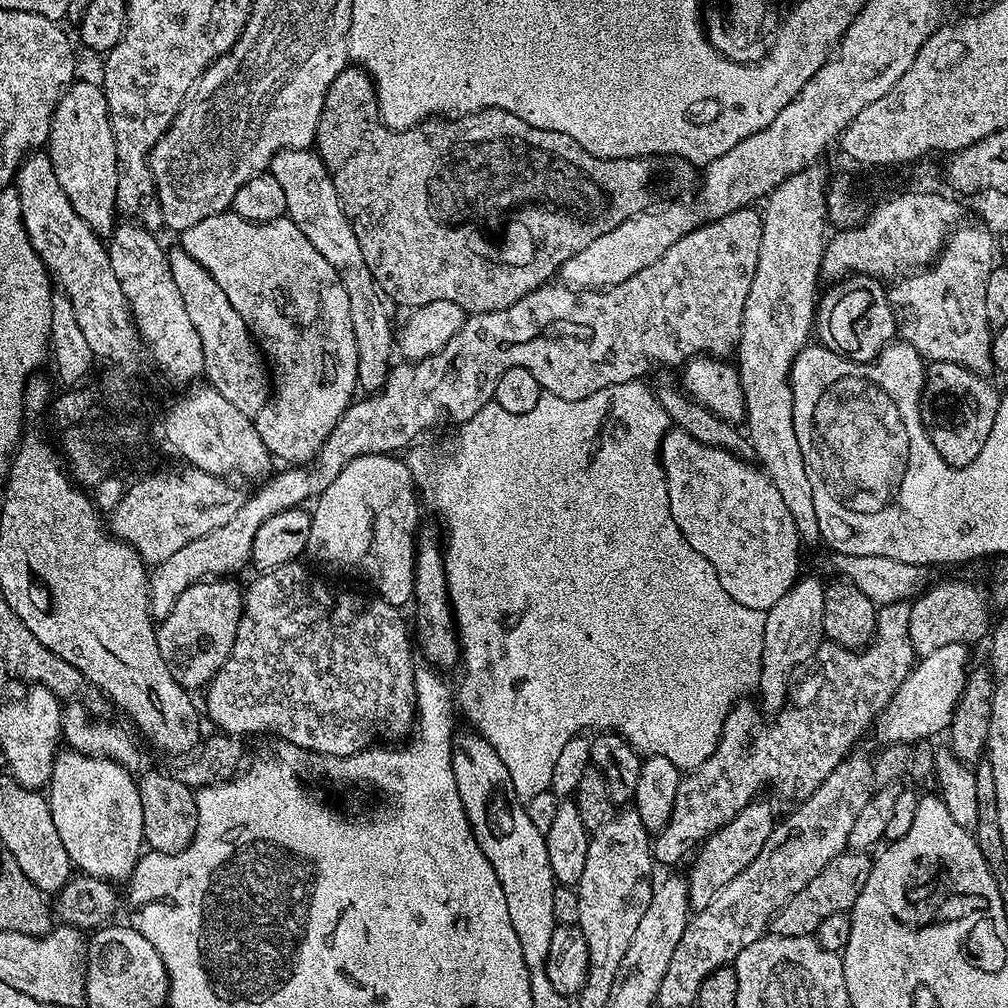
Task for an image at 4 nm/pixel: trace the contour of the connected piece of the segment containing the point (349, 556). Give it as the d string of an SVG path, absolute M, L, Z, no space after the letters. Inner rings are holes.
M395 455L387 456L359 456L354 458L354 462L350 462L342 470L342 474L338 474L338 478L334 478L334 482L330 482L330 486L326 486L326 490L321 496L315 497L314 505L311 509L312 521L310 522L310 542L308 543L307 555L313 556L320 564L325 564L328 568L337 568L340 572L353 572L356 576L361 576L364 580L369 580L373 584L375 595L381 600L390 602L395 608L403 609L404 604L411 605L414 597L414 570L416 569L416 542L418 539L418 531L416 532L416 523L420 520L420 508L418 503L418 489L416 483L412 481L412 475L408 469L407 463L403 459L397 458Z

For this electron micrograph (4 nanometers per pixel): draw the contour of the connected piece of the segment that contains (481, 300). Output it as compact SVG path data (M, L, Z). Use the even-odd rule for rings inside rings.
M359 66L344 68L329 86L318 122L314 148L328 167L342 210L350 222L350 230L354 230L354 238L358 238L362 258L366 258L366 266L370 266L370 274L381 293L391 303L393 300L394 303L401 304L404 310L445 300L457 304L465 314L505 309L551 281L566 259L572 258L585 247L585 244L580 244L580 240L576 240L576 176L626 176L627 167L633 161L629 155L610 156L594 152L570 132L532 124L530 120L522 120L496 104L481 104L478 108L465 109L453 118L426 119L419 126L403 130L390 128L381 120L372 77Z

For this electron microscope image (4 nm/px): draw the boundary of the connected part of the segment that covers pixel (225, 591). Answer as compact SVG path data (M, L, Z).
M232 578L199 580L174 602L174 610L170 610L166 619L159 621L156 637L162 662L166 662L174 682L183 688L203 689L215 678L234 646L244 609L244 592L234 581Z

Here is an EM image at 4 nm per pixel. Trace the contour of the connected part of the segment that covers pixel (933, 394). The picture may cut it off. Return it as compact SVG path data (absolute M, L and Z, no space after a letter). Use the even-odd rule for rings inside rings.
M931 361L924 370L920 395L920 420L934 450L951 468L970 466L988 445L990 430L998 414L1000 392L983 375L966 370L954 362Z

